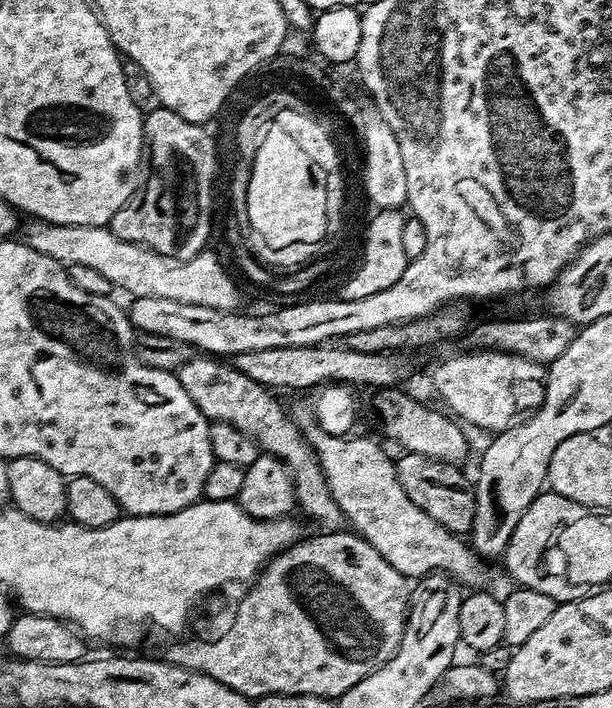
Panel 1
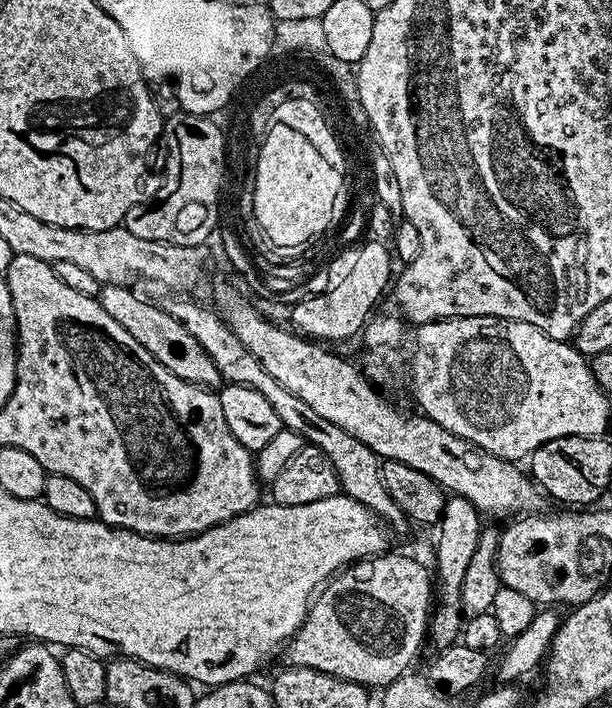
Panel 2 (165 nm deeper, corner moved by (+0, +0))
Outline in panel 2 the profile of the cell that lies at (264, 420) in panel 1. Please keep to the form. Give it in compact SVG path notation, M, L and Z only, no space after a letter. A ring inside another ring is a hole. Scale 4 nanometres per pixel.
M123 284L103 285L98 297L102 310L106 310L106 314L110 314L110 318L114 318L114 322L118 322L118 326L122 326L122 330L134 338L134 342L146 346L146 350L150 350L150 354L154 354L154 358L166 366L166 370L191 384L199 384L209 390L219 389L222 381L218 370L214 362L210 362L210 354L198 346L198 338L194 338L194 334L190 334L190 330L186 330L178 318L166 314L159 303L151 304L150 301L135 296L132 290Z

